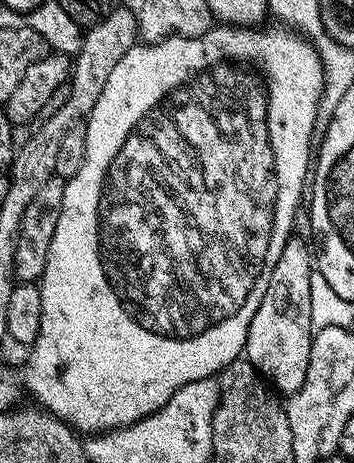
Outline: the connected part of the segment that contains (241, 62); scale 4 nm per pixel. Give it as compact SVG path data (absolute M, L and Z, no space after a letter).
M215 25L215 26L213 26L213 27L211 27L211 29L210 29L210 31L209 31L209 32L208 32L208 33L204 33L204 34L203 34L203 35L201 35L201 36L200 36L200 37L180 37L180 36L179 36L179 35L170 35L170 36L168 36L168 38L166 38L166 39L162 39L162 40L160 40L160 42L159 42L159 43L147 43L147 44L145 44L145 45L135 45L135 46L133 46L133 47L130 47L130 48L129 48L129 49L128 49L128 53L124 53L124 57L120 57L120 61L116 61L116 65L115 65L115 66L114 66L114 68L113 68L113 69L112 69L112 73L108 73L108 81L104 81L104 89L103 89L103 90L102 90L102 92L101 92L101 93L100 93L100 97L99 97L99 98L98 98L98 100L97 100L97 101L96 101L96 105L95 105L95 106L94 106L94 108L92 108L92 110L91 110L91 111L90 111L90 113L89 113L89 115L87 115L87 116L85 116L85 119L84 119L84 126L85 126L85 128L86 128L86 144L85 144L85 145L84 145L84 161L83 161L83 162L82 162L82 164L81 164L81 165L80 165L80 169L76 169L76 173L75 173L75 174L74 174L74 175L71 175L71 176L69 176L69 178L67 178L67 179L66 179L66 180L65 180L65 184L66 184L66 188L65 188L65 189L64 189L64 201L63 201L63 202L62 202L62 208L61 208L61 209L60 209L60 221L61 221L61 223L62 223L62 287L41 287L41 288L42 288L42 324L41 324L41 325L40 325L40 333L39 333L39 334L38 334L38 336L37 336L37 337L36 337L36 341L35 341L35 342L34 342L34 343L33 343L33 345L32 345L32 346L31 346L31 347L30 347L30 348L29 348L29 351L30 351L30 367L26 367L26 368L24 368L24 369L23 369L23 371L22 371L22 383L23 383L23 385L24 385L24 386L26 386L26 391L27 391L27 393L28 393L28 394L30 394L30 395L31 395L31 397L32 397L32 398L34 398L34 399L35 399L35 400L34 400L34 399L31 399L31 400L33 400L33 402L34 402L34 403L35 403L35 404L37 404L37 406L38 406L38 407L39 407L39 408L41 408L41 410L44 410L44 411L48 411L48 412L50 412L50 414L51 414L51 415L54 415L54 416L56 416L56 417L57 417L57 418L58 418L58 419L61 419L61 420L62 420L62 422L64 422L64 423L67 423L67 425L69 425L69 426L70 426L70 427L73 427L73 428L74 428L74 430L75 430L75 432L78 432L78 433L83 433L83 432L82 432L82 431L86 431L86 432L85 432L85 433L101 433L101 432L103 432L103 431L115 431L115 430L116 430L116 429L117 429L117 427L127 427L127 426L128 426L128 425L132 425L132 424L133 424L133 423L135 423L135 422L136 422L136 421L140 421L140 420L141 420L141 419L143 419L143 418L144 418L144 417L148 417L148 416L149 416L149 415L151 415L151 414L152 414L152 413L156 413L156 412L157 412L157 411L158 411L158 410L160 410L160 408L161 408L161 407L163 407L163 405L165 405L165 403L167 403L167 402L168 402L168 400L170 400L170 399L171 399L171 397L172 397L172 396L173 396L173 395L174 395L174 393L175 393L175 391L178 391L178 390L180 390L180 389L181 389L181 388L182 388L182 387L183 387L183 386L184 386L184 385L188 385L188 384L189 384L189 383L191 383L191 382L192 382L192 381L200 381L200 380L201 380L201 379L208 379L208 378L211 378L211 377L214 377L214 376L217 376L217 375L218 375L218 374L219 374L219 373L220 373L220 372L221 372L221 371L222 371L222 370L224 370L224 368L225 368L225 367L227 367L227 365L229 365L229 363L231 363L231 361L232 361L232 360L233 360L233 359L236 359L236 358L239 358L239 356L241 356L241 355L242 355L242 354L243 354L243 352L245 352L245 350L246 350L246 334L247 334L247 333L248 333L248 329L249 329L249 328L250 328L250 322L251 322L251 321L252 321L252 317L253 317L253 316L254 316L254 314L255 314L255 313L256 313L256 309L260 309L260 301L264 301L264 293L265 293L265 292L266 292L266 290L267 290L267 289L268 289L268 281L269 281L269 280L270 280L270 278L271 278L271 277L272 277L272 269L276 269L276 261L280 261L280 253L281 253L281 252L282 252L282 250L283 250L283 249L284 249L284 245L285 245L285 244L286 244L286 242L288 242L288 240L290 240L290 238L291 238L291 237L292 237L292 232L293 232L293 231L290 231L290 230L292 230L292 229L293 229L293 227L294 227L294 214L296 214L296 213L297 213L297 211L298 211L298 202L300 202L300 201L301 201L301 199L302 199L302 202L303 202L303 199L304 199L304 191L303 191L303 195L302 195L302 186L304 186L304 185L305 185L305 183L306 183L306 186L307 186L307 183L308 183L308 172L309 172L309 171L310 171L310 170L311 170L311 167L312 167L312 147L311 147L311 151L310 151L310 138L312 138L312 137L313 137L313 135L314 135L314 127L315 127L315 128L316 128L316 124L317 124L317 123L318 123L318 102L320 102L320 100L322 100L322 86L323 86L323 85L324 85L324 73L323 73L323 72L322 72L322 62L321 62L321 61L320 61L320 57L319 57L319 56L318 56L318 54L317 54L317 53L316 53L316 49L315 49L315 48L314 48L314 47L313 47L313 46L312 46L312 44L311 44L311 43L310 43L310 42L309 42L309 41L308 41L308 40L307 40L307 39L304 39L304 38L302 38L302 36L301 36L301 35L299 35L299 34L298 34L298 32L297 32L297 31L295 31L295 30L293 30L293 29L291 29L291 28L290 28L290 27L289 27L289 26L286 26L286 25L274 25L274 26L278 26L278 27L266 27L266 26L263 26L263 27L262 27L262 28L261 28L261 29L259 29L259 28L258 28L258 27L257 27L257 26L252 26L252 27L236 27L236 26L233 26L233 25Z

